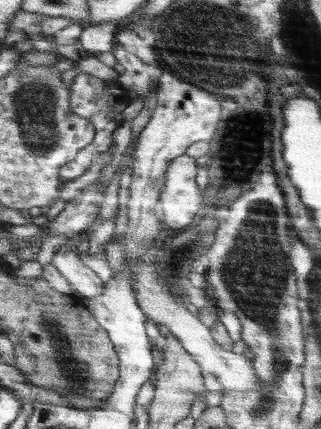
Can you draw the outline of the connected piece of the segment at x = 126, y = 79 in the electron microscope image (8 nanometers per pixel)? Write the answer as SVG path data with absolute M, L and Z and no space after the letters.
M116 45L113 54L124 67L124 73L119 75L117 82L123 88L130 90L132 94L140 94L140 97L148 97L152 85L158 85L160 76L164 72L164 68L157 64L144 63L137 55L126 51L121 45Z

